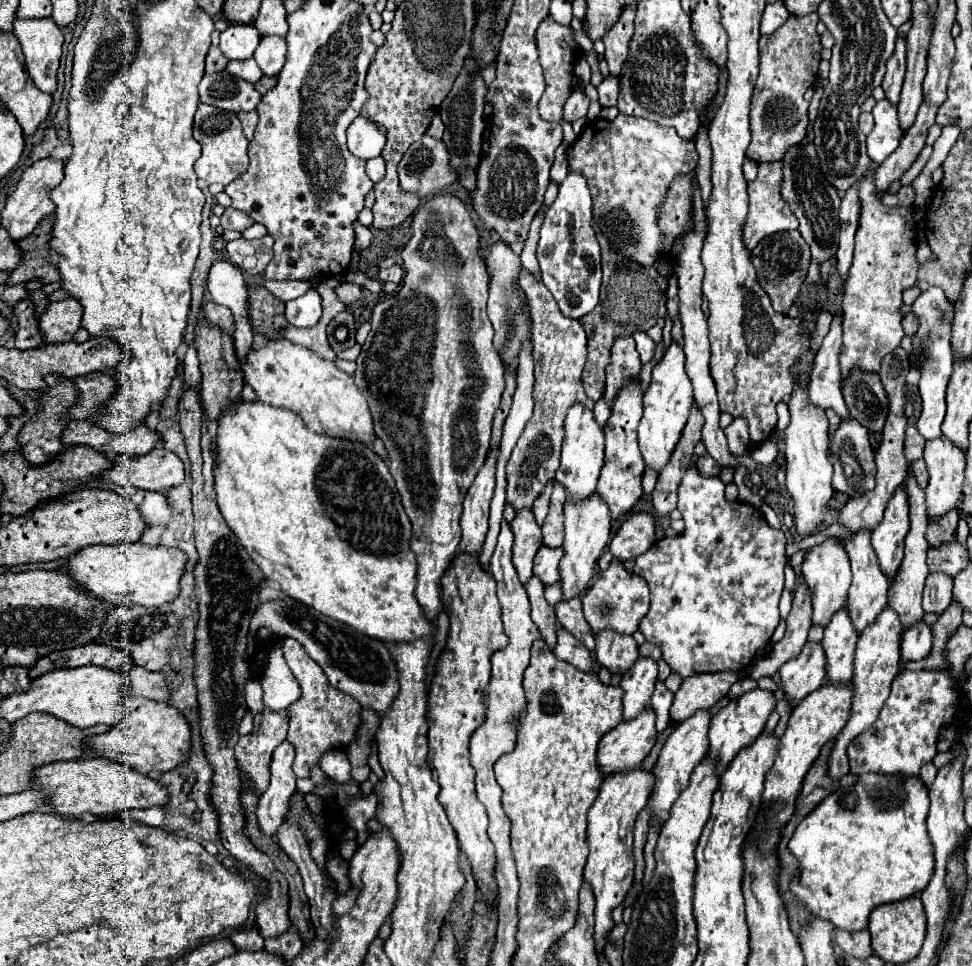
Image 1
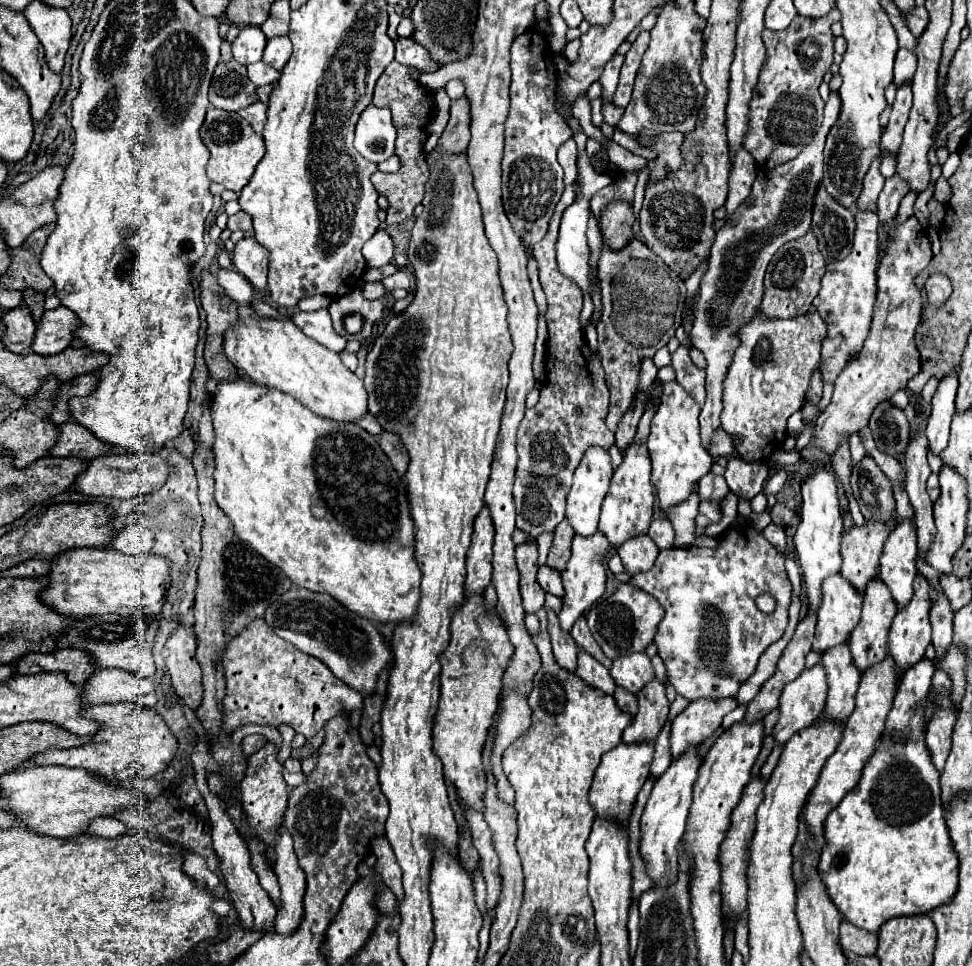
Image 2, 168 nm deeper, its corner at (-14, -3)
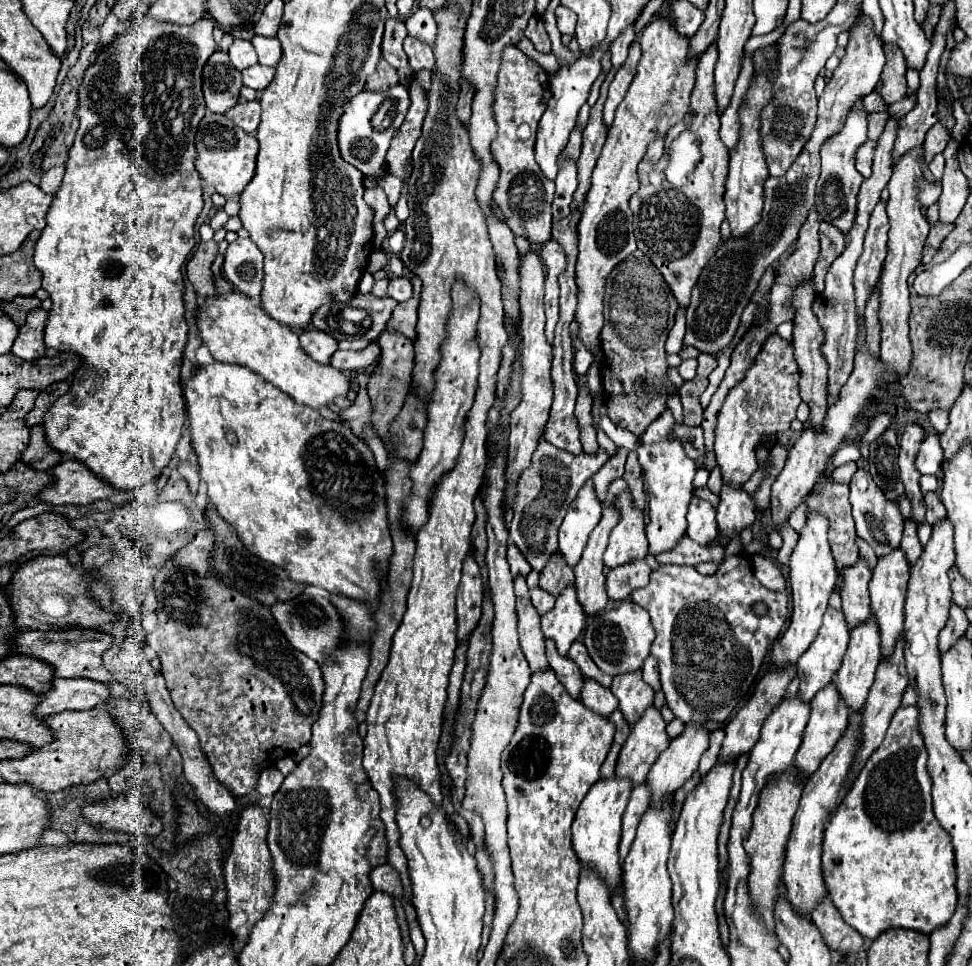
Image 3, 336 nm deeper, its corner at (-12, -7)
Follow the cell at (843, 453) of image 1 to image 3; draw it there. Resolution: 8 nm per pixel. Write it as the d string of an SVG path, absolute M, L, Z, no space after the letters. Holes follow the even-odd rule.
M861 468L851 478L849 490L851 490L849 500L851 500L851 506L853 506L853 520L855 520L857 536L863 538L875 550L877 558L891 554L899 546L901 534L903 534L903 516L899 514L897 504L887 502L885 494L881 494L881 490L877 490L871 474L861 470Z

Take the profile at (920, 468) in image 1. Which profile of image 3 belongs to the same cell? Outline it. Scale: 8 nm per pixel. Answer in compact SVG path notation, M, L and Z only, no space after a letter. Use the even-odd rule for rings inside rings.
M929 492L929 494L925 496L925 504L927 504L927 522L929 522L931 526L935 526L937 522L941 522L941 520L945 518L945 506L943 506L943 502L939 500L937 492Z

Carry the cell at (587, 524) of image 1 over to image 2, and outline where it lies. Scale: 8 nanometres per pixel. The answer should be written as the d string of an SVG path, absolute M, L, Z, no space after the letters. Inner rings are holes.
M599 530L593 536L581 536L575 534L573 538L573 554L567 562L567 568L563 570L563 588L565 588L565 596L563 596L563 610L559 612L559 622L563 630L571 630L575 618L583 616L605 592L605 582L607 582L607 554L611 550L611 542L607 540L607 536L603 536Z

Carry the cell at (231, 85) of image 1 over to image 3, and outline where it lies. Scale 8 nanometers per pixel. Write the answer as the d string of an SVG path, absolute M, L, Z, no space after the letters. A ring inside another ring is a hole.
M215 50L203 66L203 96L211 112L225 112L237 104L241 72L231 64L225 50Z

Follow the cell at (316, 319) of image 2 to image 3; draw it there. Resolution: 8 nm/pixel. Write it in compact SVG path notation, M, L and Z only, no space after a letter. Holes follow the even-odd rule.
M303 330L299 334L301 348L317 362L317 364L329 364L333 352L337 350L337 340L321 330Z

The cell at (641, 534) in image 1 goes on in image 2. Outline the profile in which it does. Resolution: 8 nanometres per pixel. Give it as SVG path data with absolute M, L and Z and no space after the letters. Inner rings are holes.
M643 534L643 536L629 538L617 554L619 554L621 560L623 560L625 572L633 576L633 574L651 570L651 566L653 566L655 560L657 560L659 548L657 548L657 544L651 540L649 534Z

